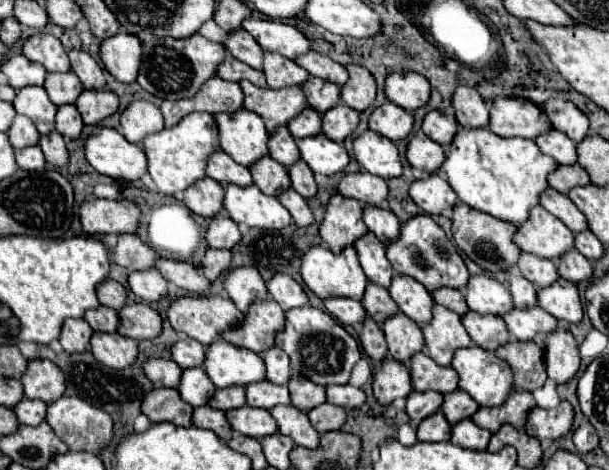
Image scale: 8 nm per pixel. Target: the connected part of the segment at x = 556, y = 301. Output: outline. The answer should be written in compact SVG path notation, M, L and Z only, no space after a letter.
M559 278L547 288L537 288L537 304L557 320L581 322L583 318L577 286L565 278Z

